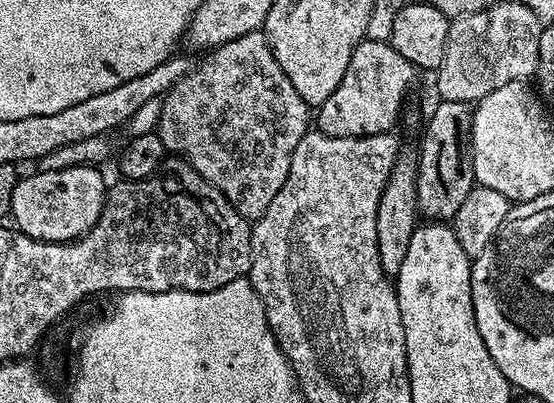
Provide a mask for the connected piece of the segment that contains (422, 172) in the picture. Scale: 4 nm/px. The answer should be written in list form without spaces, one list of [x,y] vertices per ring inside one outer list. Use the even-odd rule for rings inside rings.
[[[439,101],[427,119],[417,155],[417,201],[419,215],[427,221],[454,220],[465,197],[476,187],[471,160],[471,117],[473,107],[461,101]]]

